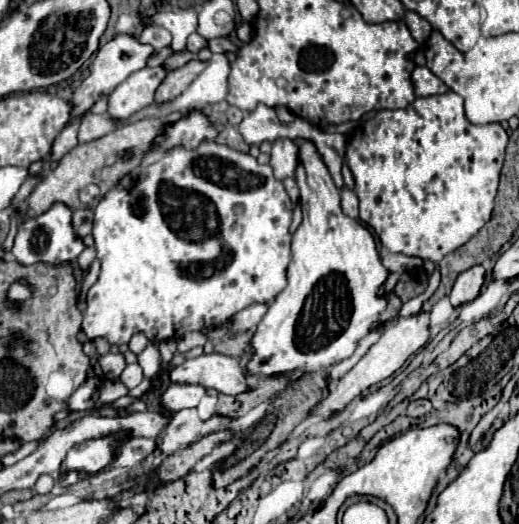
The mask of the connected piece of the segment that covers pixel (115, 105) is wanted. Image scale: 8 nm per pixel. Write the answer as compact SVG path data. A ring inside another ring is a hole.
M143 68L135 74L131 74L127 80L123 80L107 100L107 114L111 120L127 122L133 114L137 114L141 108L153 104L153 96L161 80L165 78L165 68Z

